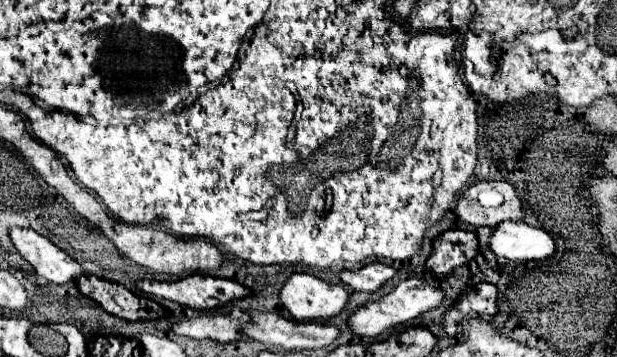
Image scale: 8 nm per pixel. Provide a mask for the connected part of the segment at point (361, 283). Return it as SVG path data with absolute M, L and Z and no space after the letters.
M385 263L365 265L357 273L353 273L353 271L341 271L343 283L349 285L349 287L353 287L355 291L377 291L387 281L391 281L393 277L395 277L395 267L389 267Z

